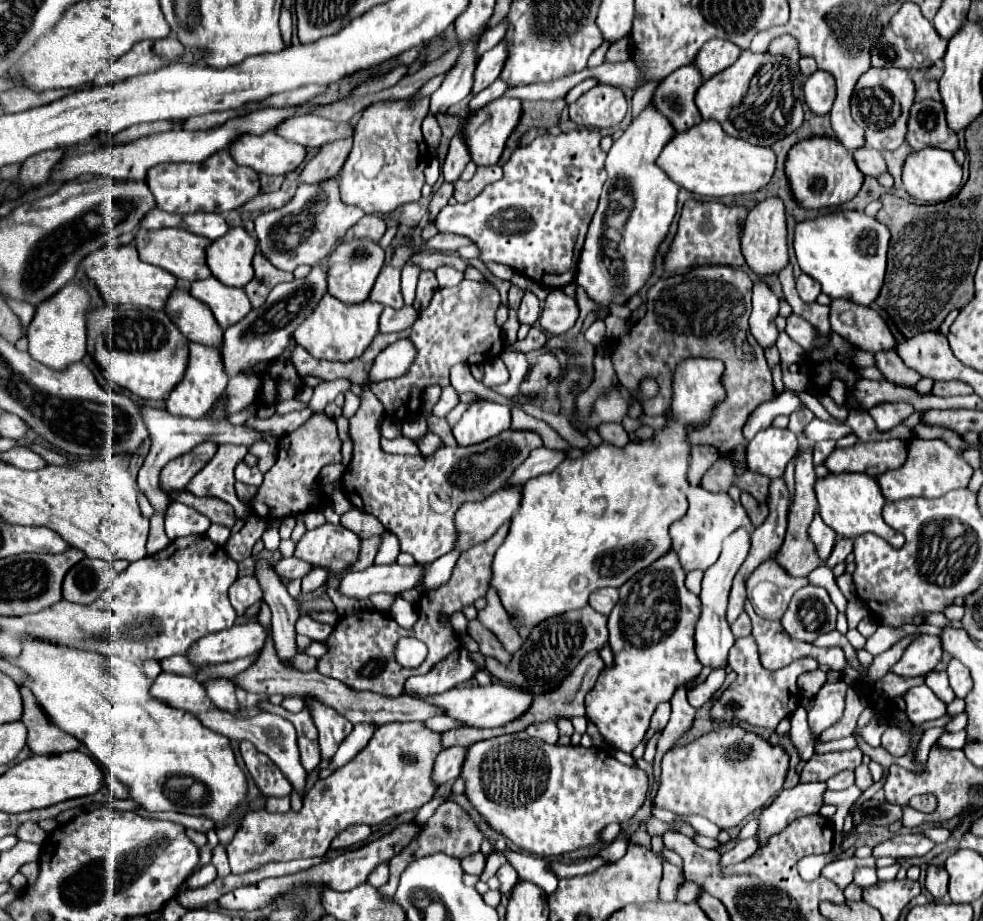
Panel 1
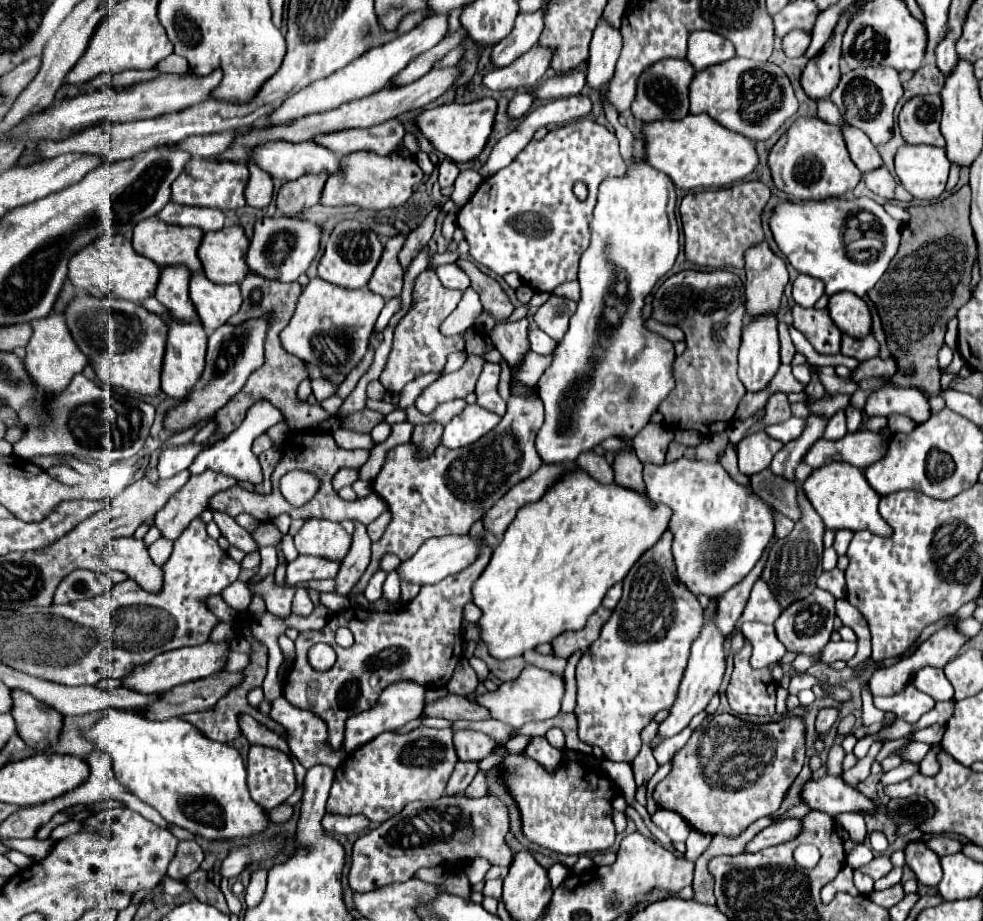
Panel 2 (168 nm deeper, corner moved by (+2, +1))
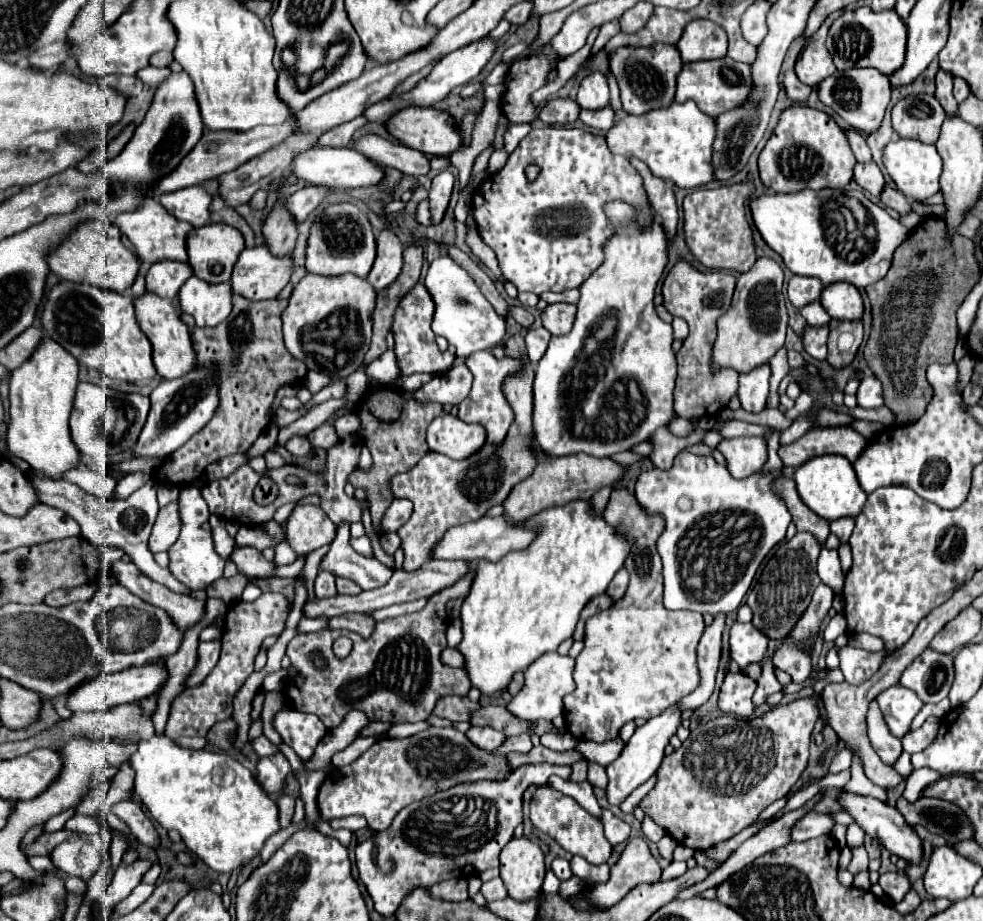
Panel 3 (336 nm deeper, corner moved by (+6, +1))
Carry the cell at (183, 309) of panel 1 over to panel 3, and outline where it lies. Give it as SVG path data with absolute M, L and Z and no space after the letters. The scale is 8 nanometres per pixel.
M163 260L155 262L147 276L147 290L161 296L161 298L177 298L181 286L187 282L187 278L193 276L193 270L187 262L173 262L173 260Z

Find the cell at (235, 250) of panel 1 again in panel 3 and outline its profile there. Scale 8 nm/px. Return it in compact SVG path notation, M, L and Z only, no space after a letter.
M209 224L203 228L193 228L193 232L187 238L187 254L193 274L209 284L221 284L231 280L233 266L243 248L245 248L243 234L229 224Z

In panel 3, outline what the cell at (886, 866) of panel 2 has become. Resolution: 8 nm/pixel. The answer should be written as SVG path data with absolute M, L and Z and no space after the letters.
M885 872L879 876L879 886L885 890L887 896L891 896L895 902L901 902L901 898L907 894L907 890L911 888L907 876L903 876L901 872Z

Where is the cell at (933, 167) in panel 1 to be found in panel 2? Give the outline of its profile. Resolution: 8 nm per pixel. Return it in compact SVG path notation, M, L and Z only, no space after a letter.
M903 144L895 154L895 172L919 200L935 200L945 192L949 176L949 160L943 148Z

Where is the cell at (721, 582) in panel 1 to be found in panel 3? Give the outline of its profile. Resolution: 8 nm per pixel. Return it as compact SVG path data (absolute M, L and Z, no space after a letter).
M675 702L675 704L669 706L669 708L665 708L659 716L647 720L645 726L637 728L635 734L631 736L631 742L625 744L623 752L619 754L619 758L605 766L607 776L609 776L609 788L607 788L609 804L619 806L639 784L643 784L653 772L659 770L661 760L663 760L663 750L665 750L665 746L669 744L669 738L675 736L677 728L681 726L681 716L683 716L683 712L681 712L679 702Z

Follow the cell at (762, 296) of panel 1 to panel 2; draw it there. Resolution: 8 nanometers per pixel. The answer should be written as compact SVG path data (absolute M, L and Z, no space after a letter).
M753 318L743 328L739 346L739 380L749 392L767 388L779 370L779 338L777 318Z

